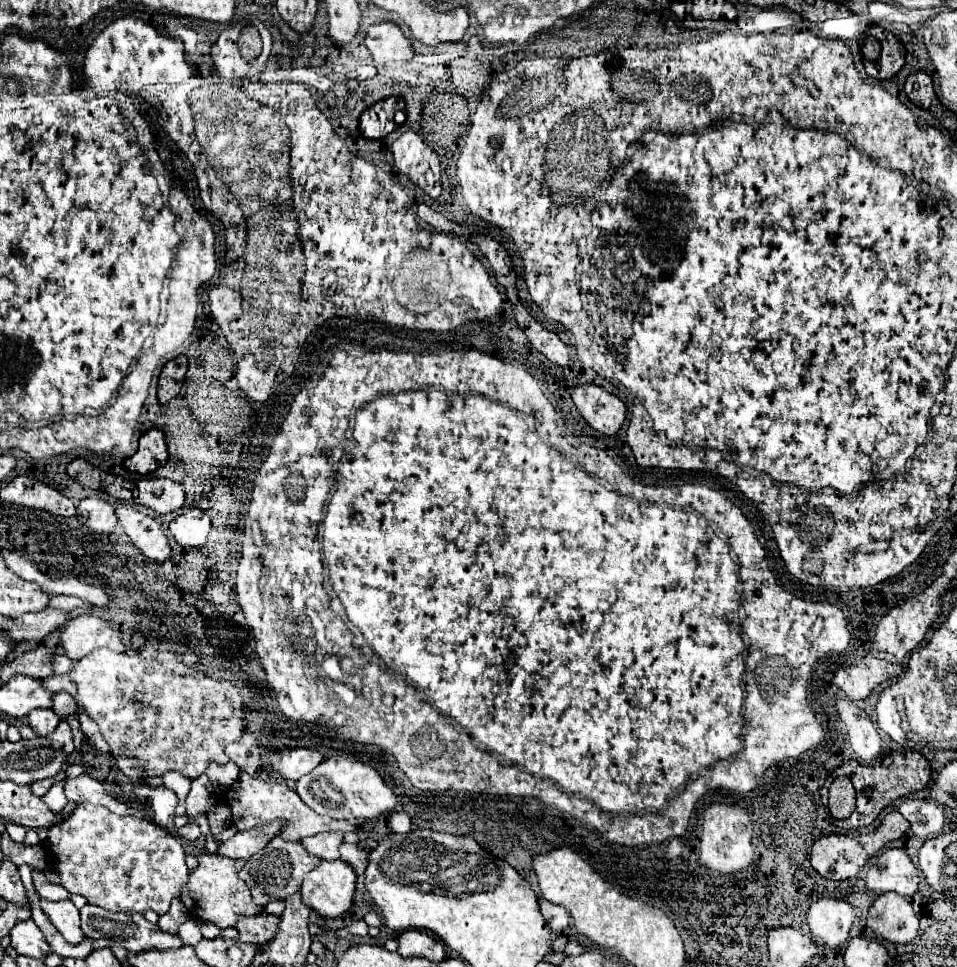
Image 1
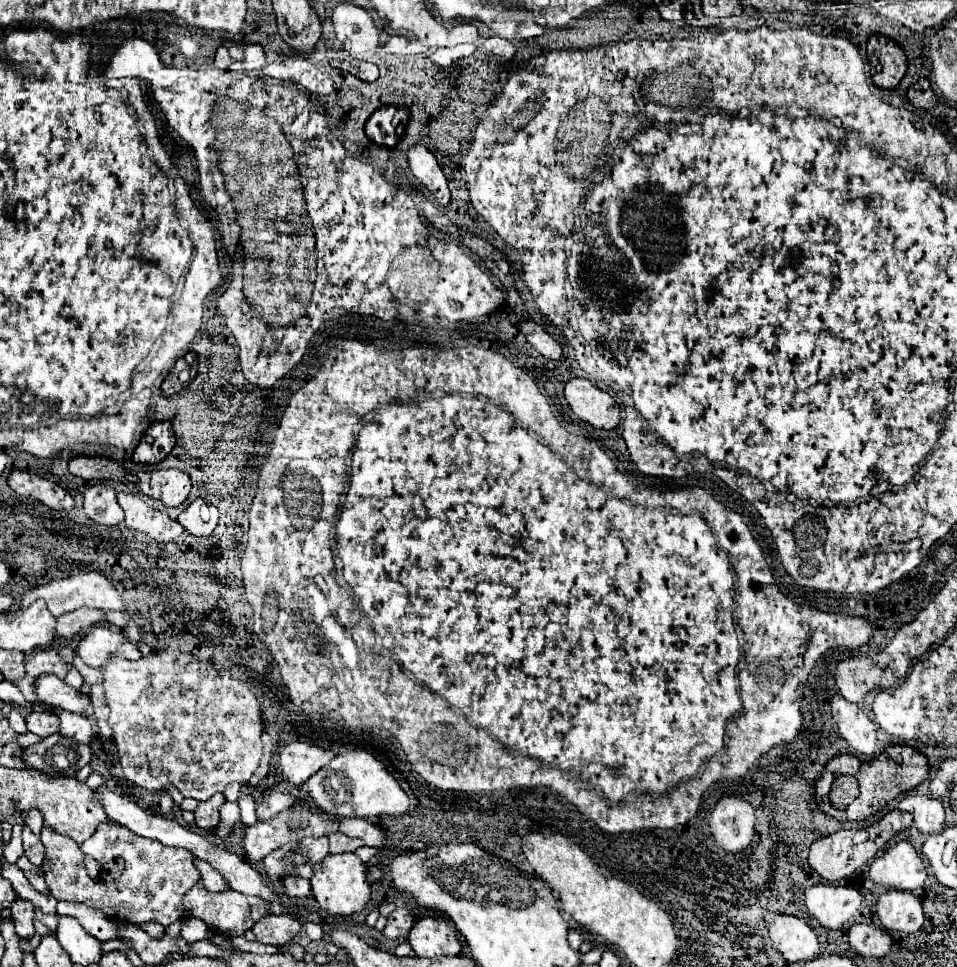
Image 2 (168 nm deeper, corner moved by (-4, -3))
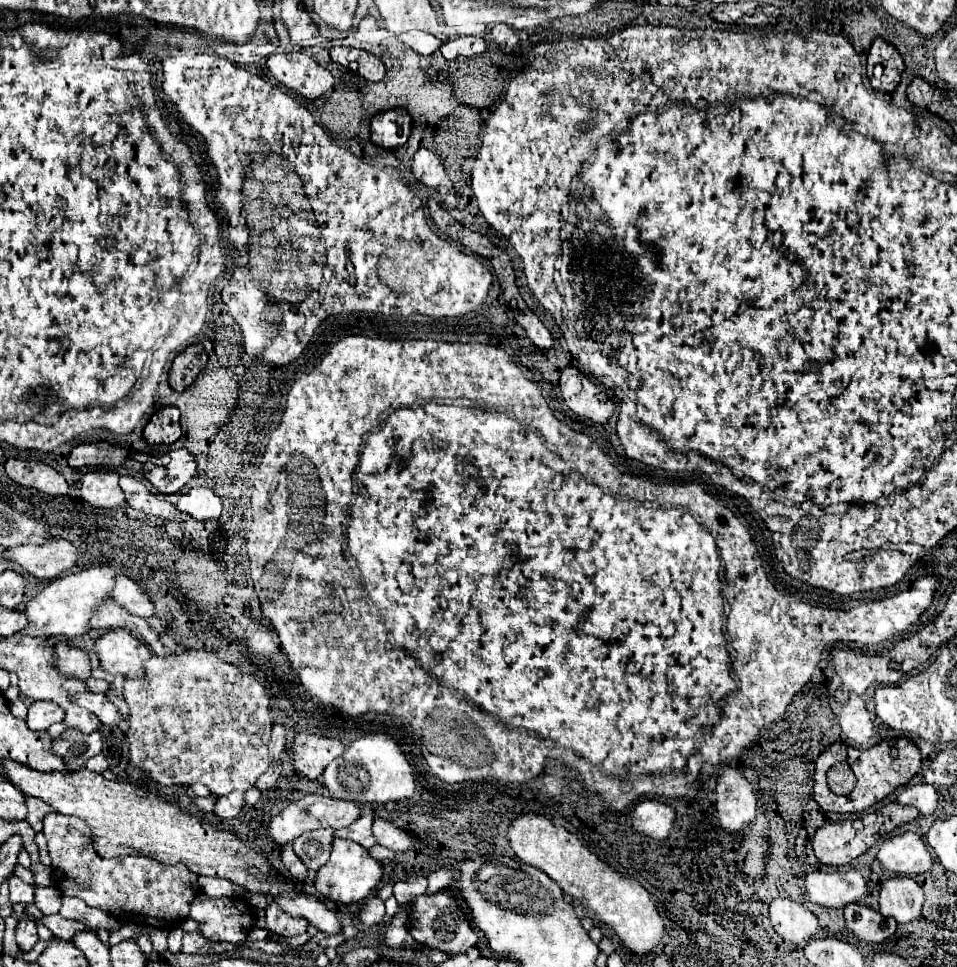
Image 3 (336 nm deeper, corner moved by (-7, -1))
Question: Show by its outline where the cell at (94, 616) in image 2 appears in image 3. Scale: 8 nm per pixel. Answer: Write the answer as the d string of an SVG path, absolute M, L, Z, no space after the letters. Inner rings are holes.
M110 601L110 603L106 603L106 605L100 605L100 607L96 609L90 627L92 627L92 629L114 629L114 627L124 627L124 629L136 631L136 633L144 631L144 627L146 627L146 633L150 631L150 625L148 625L144 619L132 615L130 611L126 611L124 607L116 605L114 601Z

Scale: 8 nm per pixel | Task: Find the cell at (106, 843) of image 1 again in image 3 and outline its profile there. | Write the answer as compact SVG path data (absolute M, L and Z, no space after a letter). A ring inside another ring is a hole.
M48 813L44 817L44 831L42 833L48 841L48 853L52 857L54 879L56 879L56 885L62 891L62 895L78 897L84 903L88 903L88 907L98 907L98 909L110 913L120 923L152 925L152 927L178 925L180 921L184 921L188 917L192 897L196 897L200 893L198 875L192 873L184 863L162 865L162 863L156 863L152 857L146 857L146 855L114 857L114 859L100 857L96 853L96 849L92 849L92 835L88 833L88 827L84 823L80 823L80 829L78 829L78 823L76 823L74 817L60 815L60 813Z

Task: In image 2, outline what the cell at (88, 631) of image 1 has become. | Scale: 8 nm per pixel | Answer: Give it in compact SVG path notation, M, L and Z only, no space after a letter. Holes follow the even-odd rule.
M95 627L91 633L87 633L77 645L77 655L85 665L95 669L101 669L109 655L123 655L127 659L141 657L139 649L133 643L109 627Z

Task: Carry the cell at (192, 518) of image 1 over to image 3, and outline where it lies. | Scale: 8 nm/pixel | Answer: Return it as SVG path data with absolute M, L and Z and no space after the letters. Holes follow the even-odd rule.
M192 487L178 499L178 509L190 513L194 519L218 519L222 511L222 499L206 487Z

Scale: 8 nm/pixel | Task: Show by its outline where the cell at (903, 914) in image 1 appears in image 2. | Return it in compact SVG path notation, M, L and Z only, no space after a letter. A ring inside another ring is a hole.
M887 891L877 901L877 917L887 931L917 933L925 921L921 901L909 891Z

